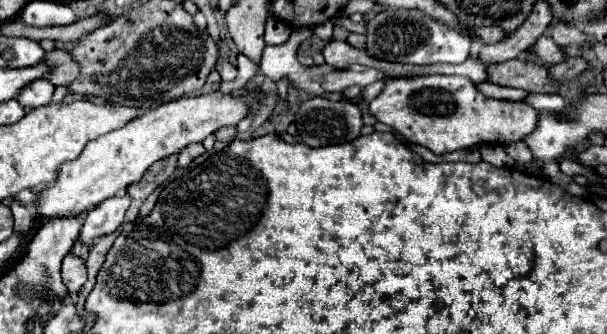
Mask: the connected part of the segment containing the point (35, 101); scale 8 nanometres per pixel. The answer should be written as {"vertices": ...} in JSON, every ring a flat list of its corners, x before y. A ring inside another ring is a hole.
{"vertices":[[46,78,42,80,36,80,32,82,28,88,22,90,22,94,18,96,18,102,22,106,32,106,32,108,38,108,38,106,44,106,52,100,52,94,54,94,54,84]]}

